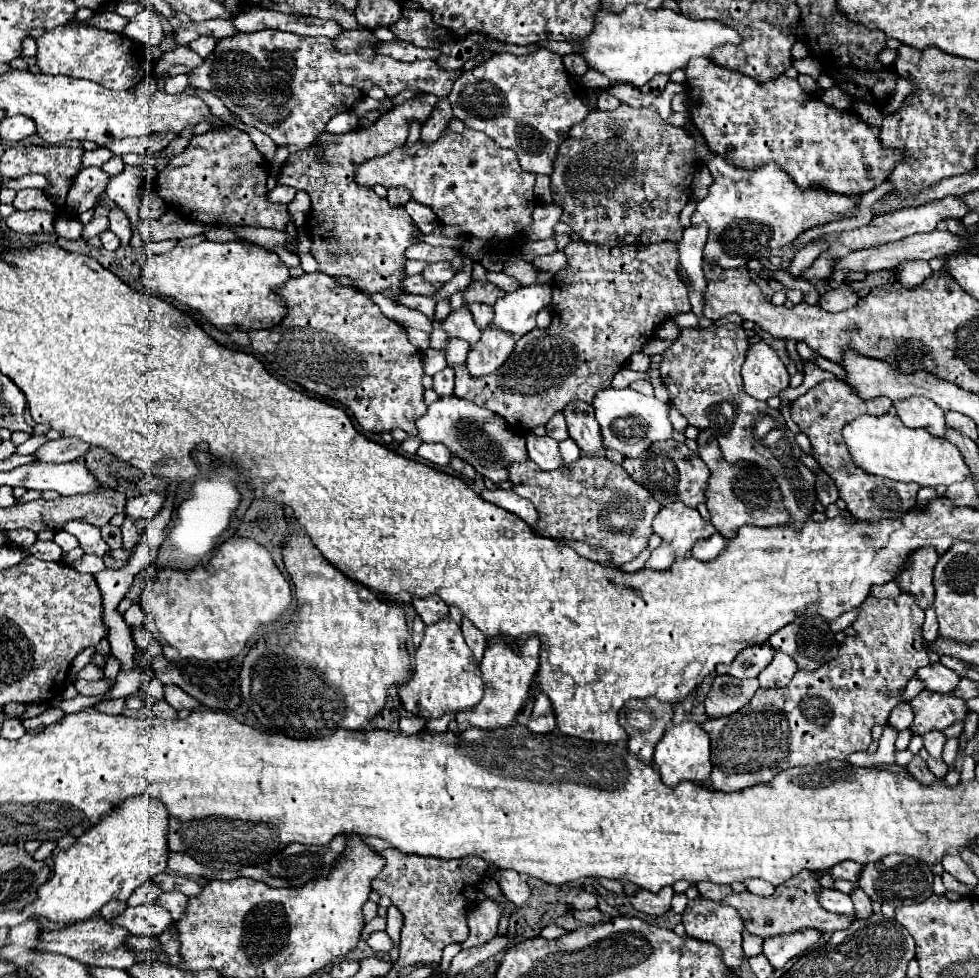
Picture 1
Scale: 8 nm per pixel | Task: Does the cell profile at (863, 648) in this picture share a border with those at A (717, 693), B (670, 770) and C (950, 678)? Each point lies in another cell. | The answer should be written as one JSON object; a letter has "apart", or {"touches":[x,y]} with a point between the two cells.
{"A":{"touches":[736,709]},"B":{"touches":[710,749]},"C":{"touches":[919,668]}}

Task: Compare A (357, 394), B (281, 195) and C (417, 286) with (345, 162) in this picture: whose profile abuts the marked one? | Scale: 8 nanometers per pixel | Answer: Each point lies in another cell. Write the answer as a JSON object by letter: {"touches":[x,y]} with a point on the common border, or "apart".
{"A":{"touches":[326,274]},"B":{"touches":[288,185]},"C":{"touches":[401,284]}}

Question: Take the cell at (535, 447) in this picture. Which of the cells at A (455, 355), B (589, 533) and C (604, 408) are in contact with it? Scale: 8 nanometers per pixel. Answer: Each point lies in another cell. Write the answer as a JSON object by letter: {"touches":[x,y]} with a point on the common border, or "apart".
{"A":"apart","B":{"touches":[543,470]},"C":"apart"}

